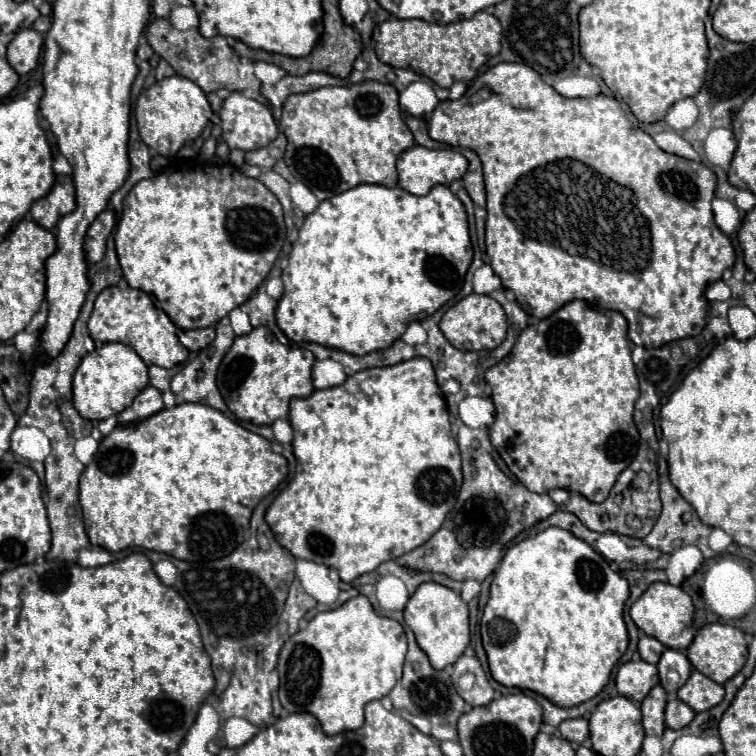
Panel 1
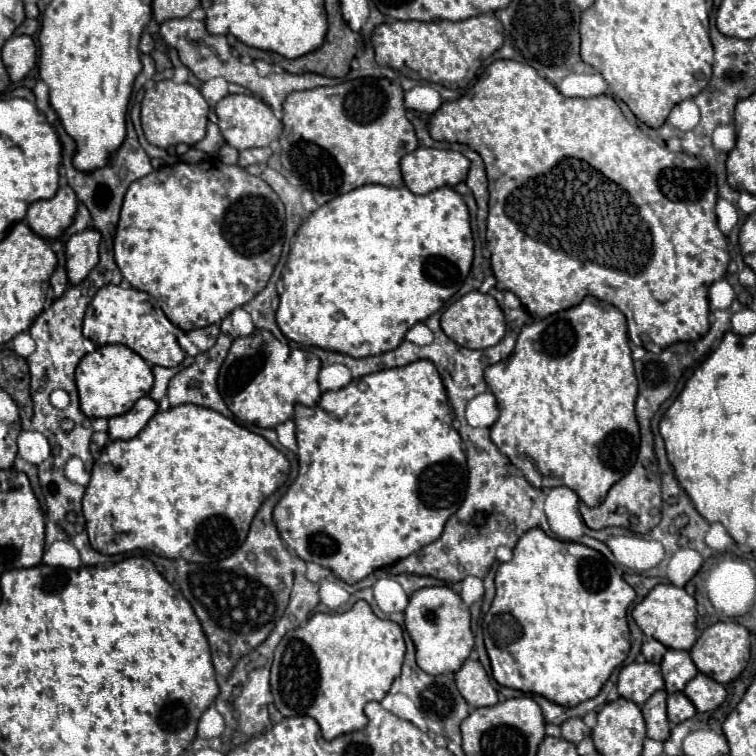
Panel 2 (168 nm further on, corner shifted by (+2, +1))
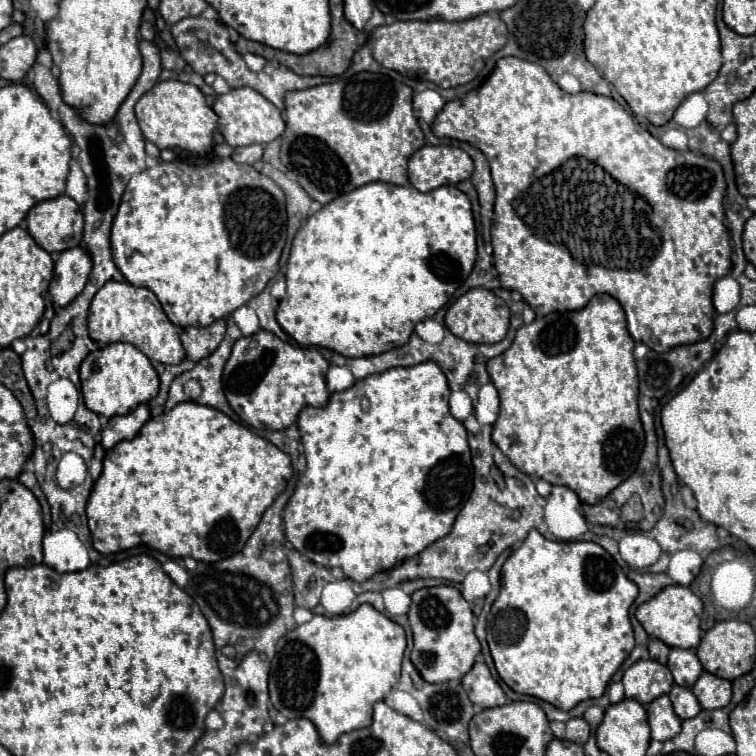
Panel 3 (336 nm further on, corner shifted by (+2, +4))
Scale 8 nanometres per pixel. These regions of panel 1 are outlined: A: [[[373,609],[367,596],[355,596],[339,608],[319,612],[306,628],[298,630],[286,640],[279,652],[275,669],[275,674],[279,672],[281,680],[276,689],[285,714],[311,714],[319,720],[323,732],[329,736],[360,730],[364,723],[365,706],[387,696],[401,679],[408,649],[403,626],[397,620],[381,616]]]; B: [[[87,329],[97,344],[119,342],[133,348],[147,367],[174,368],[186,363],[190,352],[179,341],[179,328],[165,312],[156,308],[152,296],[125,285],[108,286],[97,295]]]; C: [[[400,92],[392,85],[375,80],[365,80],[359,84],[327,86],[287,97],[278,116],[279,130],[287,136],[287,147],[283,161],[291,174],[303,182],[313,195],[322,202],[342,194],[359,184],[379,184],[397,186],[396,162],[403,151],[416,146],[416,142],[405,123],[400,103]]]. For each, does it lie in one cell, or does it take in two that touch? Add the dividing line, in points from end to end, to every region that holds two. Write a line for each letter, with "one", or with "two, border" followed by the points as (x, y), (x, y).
A: one
B: one
C: one

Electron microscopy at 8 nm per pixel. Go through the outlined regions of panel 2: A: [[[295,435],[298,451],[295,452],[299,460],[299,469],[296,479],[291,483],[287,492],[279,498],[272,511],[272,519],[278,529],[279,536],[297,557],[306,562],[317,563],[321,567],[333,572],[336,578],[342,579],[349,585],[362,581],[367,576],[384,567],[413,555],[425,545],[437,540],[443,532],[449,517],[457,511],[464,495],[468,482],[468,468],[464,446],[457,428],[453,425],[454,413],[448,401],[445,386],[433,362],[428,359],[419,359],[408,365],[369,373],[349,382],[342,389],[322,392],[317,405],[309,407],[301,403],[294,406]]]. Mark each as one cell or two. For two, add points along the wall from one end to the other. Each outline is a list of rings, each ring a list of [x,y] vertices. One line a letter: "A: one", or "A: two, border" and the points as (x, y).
A: one

